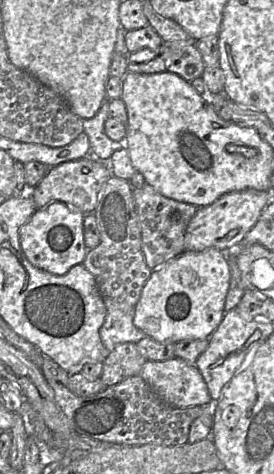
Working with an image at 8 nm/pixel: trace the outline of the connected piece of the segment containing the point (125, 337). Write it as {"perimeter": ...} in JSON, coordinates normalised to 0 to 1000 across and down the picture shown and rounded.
{"perimeter":[[[493,650],[467,656],[398,656],[387,673],[365,692],[365,715],[376,728],[398,738],[438,724],[500,724],[536,711],[526,700],[485,684]]]}

